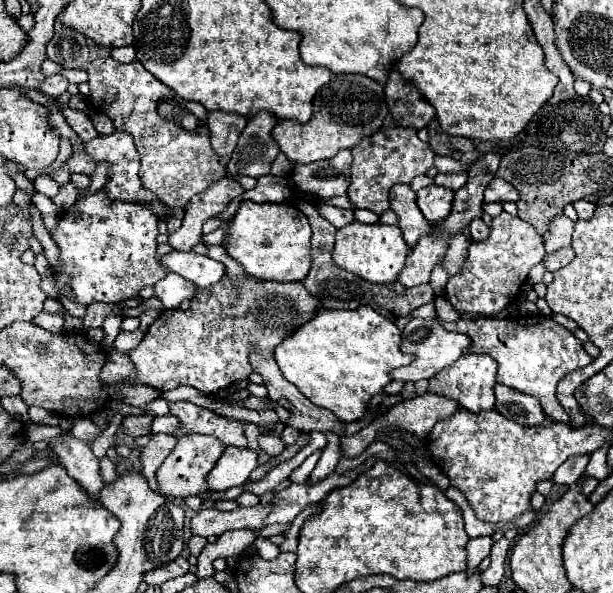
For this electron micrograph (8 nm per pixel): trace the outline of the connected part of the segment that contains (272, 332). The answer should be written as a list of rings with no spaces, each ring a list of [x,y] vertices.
[[[224,274],[218,284],[198,290],[188,310],[164,310],[156,318],[140,346],[130,352],[130,358],[136,364],[136,376],[130,382],[142,382],[160,392],[178,386],[192,386],[202,394],[214,396],[238,380],[248,380],[252,374],[250,352],[274,358],[274,348],[302,324],[310,322],[320,308],[320,300],[312,296],[302,282],[264,282],[256,278],[240,278],[232,282],[232,278]]]

